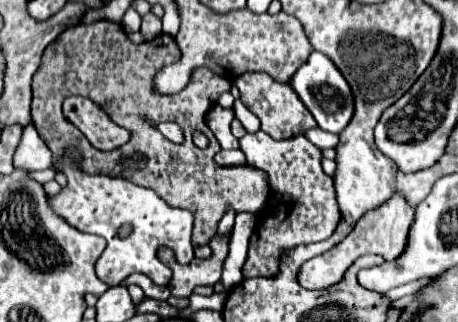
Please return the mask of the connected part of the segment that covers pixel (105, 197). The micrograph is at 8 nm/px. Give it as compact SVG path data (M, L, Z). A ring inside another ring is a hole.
M67 148L63 158L55 164L55 170L67 176L67 186L61 188L59 194L55 196L47 196L51 210L55 210L55 214L59 214L67 224L75 226L77 230L99 234L107 240L107 248L95 264L95 272L105 284L119 286L129 274L139 272L149 276L157 286L167 286L173 272L157 258L157 252L161 246L167 246L175 252L177 262L187 264L193 260L191 212L167 206L153 190L141 188L129 180L87 174L81 170L81 160L83 158L77 148ZM121 224L133 226L131 236L127 238L117 236Z

